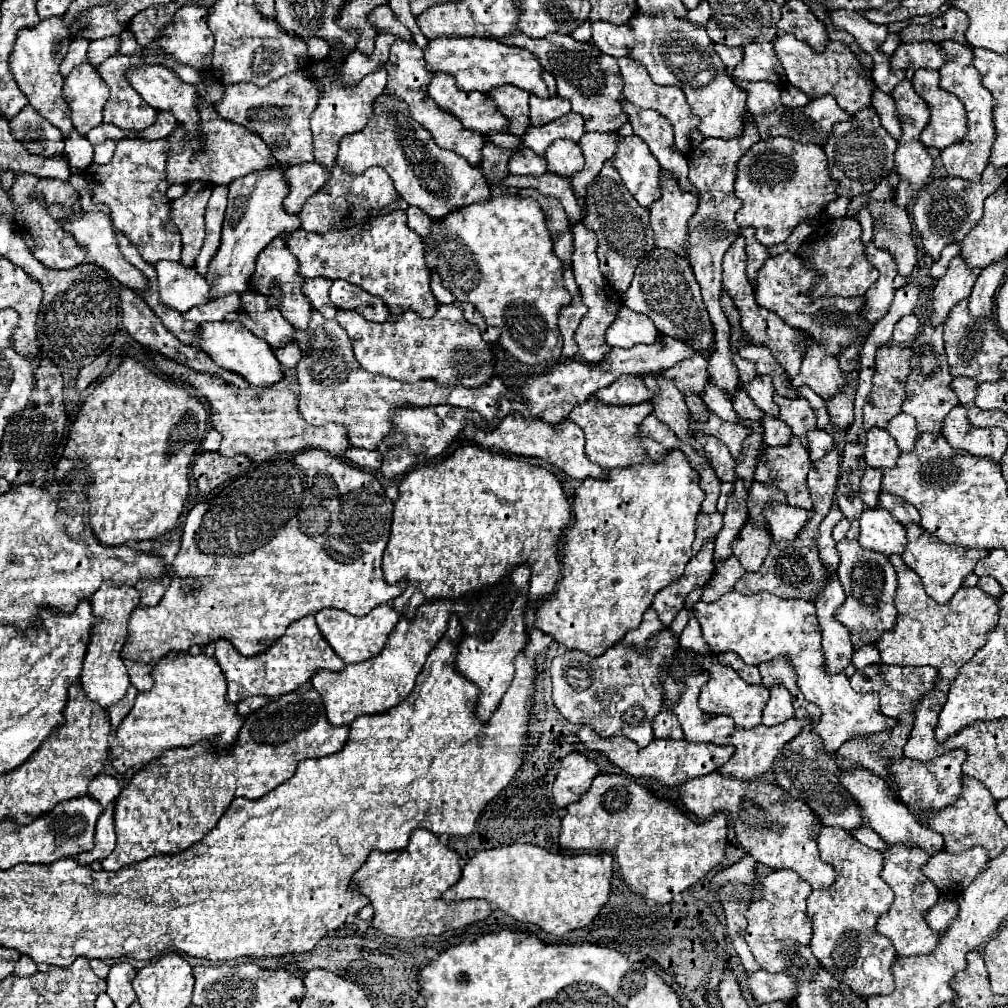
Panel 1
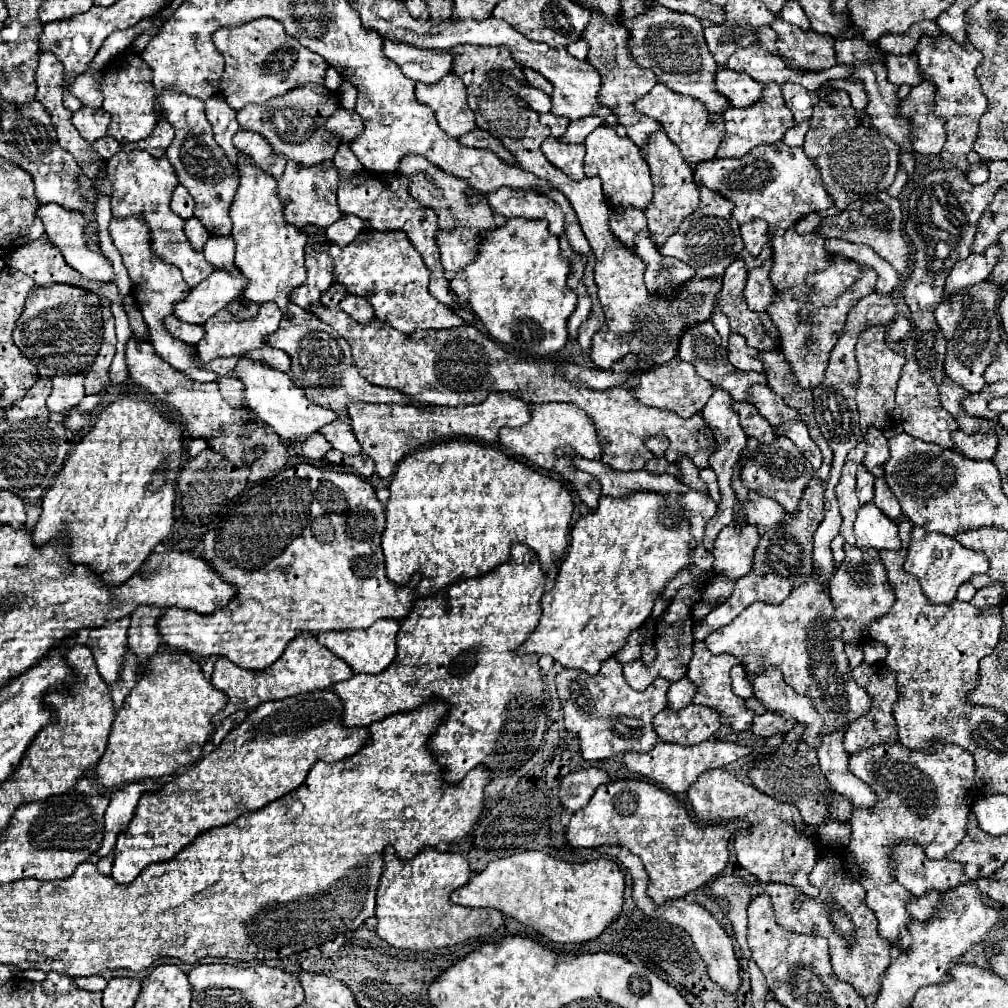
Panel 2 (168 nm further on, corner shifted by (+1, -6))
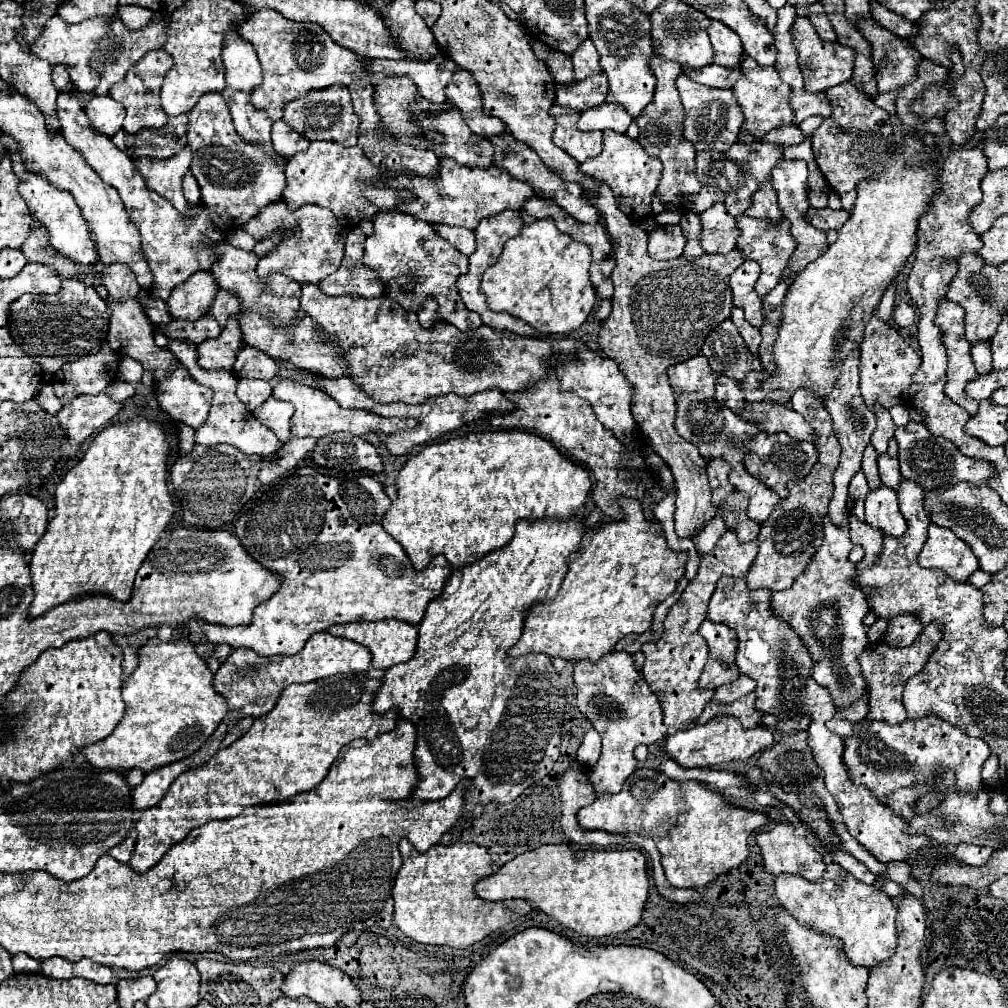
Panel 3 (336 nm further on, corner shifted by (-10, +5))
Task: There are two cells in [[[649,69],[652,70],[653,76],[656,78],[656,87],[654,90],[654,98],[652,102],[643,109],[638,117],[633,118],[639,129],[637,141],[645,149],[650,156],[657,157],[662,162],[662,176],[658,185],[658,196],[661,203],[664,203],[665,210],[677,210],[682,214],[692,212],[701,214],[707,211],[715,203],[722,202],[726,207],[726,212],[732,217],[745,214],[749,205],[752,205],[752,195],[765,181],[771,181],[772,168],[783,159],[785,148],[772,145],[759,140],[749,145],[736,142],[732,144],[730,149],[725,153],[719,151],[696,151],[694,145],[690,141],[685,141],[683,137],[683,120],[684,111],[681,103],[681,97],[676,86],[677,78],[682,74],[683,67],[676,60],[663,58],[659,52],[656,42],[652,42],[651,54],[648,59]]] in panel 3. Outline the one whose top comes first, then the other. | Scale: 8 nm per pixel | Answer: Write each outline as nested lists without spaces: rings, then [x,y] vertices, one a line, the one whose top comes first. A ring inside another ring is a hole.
[[[652,42],[648,65],[657,84],[652,102],[643,109],[638,117],[633,118],[633,122],[639,129],[636,139],[650,156],[657,157],[662,162],[662,176],[657,190],[665,210],[677,210],[684,214],[687,212],[688,196],[699,191],[701,184],[695,173],[696,148],[683,137],[684,111],[676,86],[677,78],[682,74],[683,67],[676,60],[663,58],[656,42]]]
[[[759,140],[749,145],[736,142],[725,153],[719,151],[696,151],[696,177],[701,188],[695,194],[688,196],[687,211],[701,214],[715,203],[722,202],[726,212],[732,217],[745,214],[752,205],[752,195],[765,181],[771,181],[772,168],[783,159],[785,148]]]

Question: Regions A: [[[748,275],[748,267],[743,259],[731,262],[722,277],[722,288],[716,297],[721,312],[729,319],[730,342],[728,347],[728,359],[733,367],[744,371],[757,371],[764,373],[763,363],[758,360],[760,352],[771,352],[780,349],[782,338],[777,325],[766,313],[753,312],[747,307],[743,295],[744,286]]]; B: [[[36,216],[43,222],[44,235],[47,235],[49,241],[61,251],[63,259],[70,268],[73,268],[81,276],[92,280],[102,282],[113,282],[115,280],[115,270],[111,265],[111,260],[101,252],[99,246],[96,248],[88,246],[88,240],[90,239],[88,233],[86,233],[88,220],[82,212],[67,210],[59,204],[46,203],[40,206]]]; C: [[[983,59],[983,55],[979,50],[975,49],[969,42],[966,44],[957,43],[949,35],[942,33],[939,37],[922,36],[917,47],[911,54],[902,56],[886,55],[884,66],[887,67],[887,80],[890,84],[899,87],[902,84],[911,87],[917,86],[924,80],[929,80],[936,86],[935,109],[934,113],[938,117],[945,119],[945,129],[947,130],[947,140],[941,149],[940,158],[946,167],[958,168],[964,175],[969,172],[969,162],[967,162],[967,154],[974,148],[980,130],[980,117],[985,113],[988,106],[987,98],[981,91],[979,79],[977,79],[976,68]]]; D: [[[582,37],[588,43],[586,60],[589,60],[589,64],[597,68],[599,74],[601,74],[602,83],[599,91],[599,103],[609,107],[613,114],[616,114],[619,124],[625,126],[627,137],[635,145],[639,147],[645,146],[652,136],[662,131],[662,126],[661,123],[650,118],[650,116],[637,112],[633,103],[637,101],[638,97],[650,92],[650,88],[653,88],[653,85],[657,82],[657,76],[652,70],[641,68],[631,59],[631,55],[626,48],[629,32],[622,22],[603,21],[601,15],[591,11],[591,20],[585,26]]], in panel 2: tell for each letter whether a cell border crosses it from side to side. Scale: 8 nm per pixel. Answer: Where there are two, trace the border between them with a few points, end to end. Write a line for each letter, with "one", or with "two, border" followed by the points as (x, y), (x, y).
A: two, border (731, 333), (736, 332), (740, 334), (748, 345), (760, 350)
B: one
C: two, border (914, 51), (917, 56), (918, 68), (924, 78)
D: one

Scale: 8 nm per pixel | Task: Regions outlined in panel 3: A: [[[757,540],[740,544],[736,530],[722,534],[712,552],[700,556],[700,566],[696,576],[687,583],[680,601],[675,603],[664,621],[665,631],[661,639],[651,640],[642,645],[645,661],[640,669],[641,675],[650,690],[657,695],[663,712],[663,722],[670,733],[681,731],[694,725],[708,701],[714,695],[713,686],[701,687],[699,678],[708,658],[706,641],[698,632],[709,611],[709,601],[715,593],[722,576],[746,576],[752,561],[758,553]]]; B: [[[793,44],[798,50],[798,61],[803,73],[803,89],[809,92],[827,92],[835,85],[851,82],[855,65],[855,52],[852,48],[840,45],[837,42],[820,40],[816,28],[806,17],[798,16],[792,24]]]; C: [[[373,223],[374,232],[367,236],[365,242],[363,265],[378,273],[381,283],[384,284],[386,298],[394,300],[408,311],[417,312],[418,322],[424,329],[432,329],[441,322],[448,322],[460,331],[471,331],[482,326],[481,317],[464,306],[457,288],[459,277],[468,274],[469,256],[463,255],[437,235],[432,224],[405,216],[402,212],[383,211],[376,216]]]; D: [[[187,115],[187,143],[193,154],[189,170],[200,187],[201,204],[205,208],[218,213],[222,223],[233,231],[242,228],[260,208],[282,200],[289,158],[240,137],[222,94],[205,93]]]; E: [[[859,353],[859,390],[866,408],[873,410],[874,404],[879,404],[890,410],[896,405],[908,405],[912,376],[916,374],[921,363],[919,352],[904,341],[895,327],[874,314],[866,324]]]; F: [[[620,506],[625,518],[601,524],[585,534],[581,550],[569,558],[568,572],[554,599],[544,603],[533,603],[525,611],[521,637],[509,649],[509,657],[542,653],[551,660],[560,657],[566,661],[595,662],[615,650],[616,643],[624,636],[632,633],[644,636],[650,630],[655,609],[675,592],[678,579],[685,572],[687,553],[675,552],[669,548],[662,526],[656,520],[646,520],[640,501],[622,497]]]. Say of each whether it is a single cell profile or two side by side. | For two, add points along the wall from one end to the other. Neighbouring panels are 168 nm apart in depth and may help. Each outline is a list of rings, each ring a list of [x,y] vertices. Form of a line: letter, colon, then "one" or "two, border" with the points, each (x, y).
A: one
B: one
C: two, border (418, 311), (420, 306), (431, 297), (437, 303), (438, 314), (443, 321)
D: one
E: one
F: one

